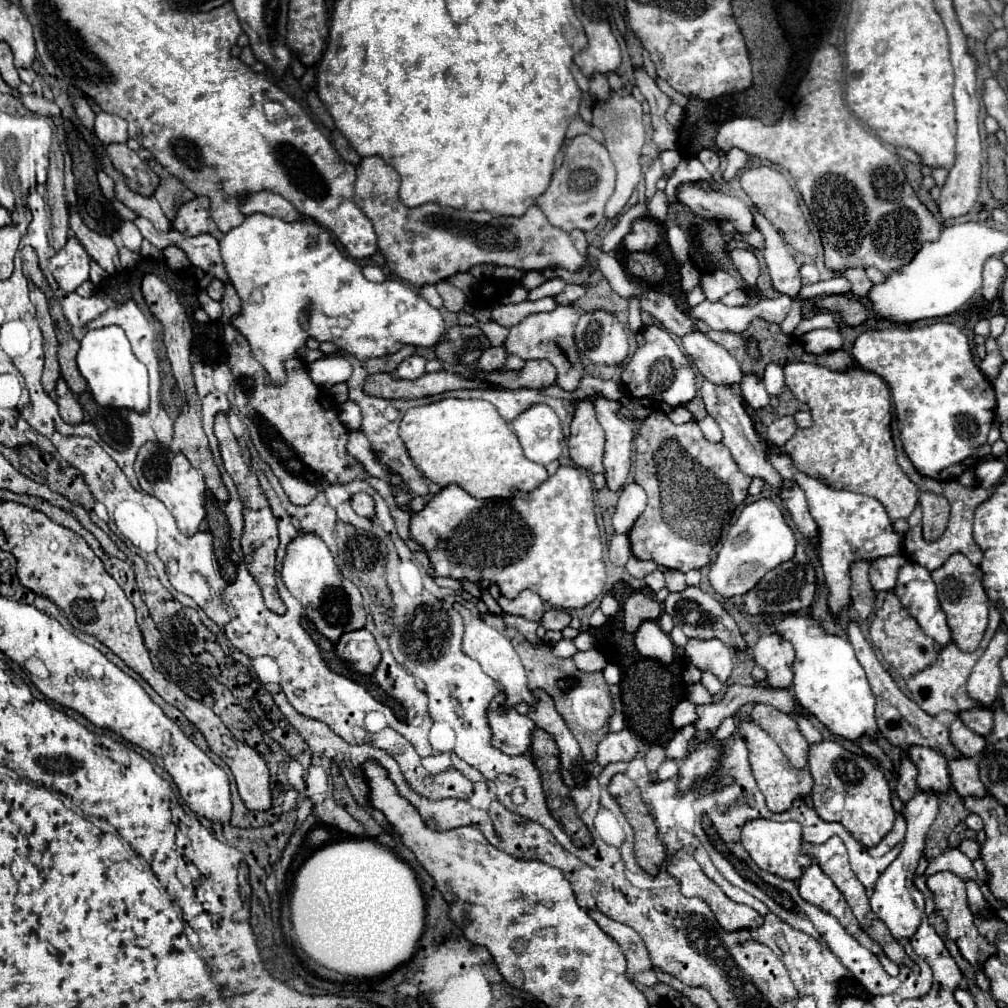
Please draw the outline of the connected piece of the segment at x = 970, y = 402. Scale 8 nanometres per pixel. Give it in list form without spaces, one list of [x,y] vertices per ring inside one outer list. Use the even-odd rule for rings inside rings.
[[[937,322],[921,328],[893,326],[881,332],[863,332],[855,340],[853,356],[861,368],[875,372],[889,384],[893,402],[897,406],[901,442],[919,474],[937,478],[943,468],[975,456],[979,446],[987,442],[987,434],[993,424],[993,408],[997,404],[995,390],[983,372],[975,366],[969,340],[957,326]]]

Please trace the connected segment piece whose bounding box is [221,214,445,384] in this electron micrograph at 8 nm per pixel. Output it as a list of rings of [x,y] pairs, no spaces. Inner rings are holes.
[[[253,214],[253,216],[247,216],[245,222],[237,228],[231,228],[227,234],[223,234],[221,238],[221,256],[223,256],[223,264],[225,264],[225,270],[229,274],[229,280],[231,284],[235,286],[239,298],[241,298],[241,312],[239,316],[235,316],[235,320],[231,322],[233,328],[247,338],[249,346],[251,346],[251,352],[255,356],[255,360],[259,360],[259,364],[269,372],[269,378],[271,378],[271,384],[283,384],[285,378],[287,378],[287,370],[283,368],[283,364],[289,360],[289,358],[299,358],[299,352],[307,346],[307,340],[309,338],[315,338],[319,342],[333,342],[339,350],[351,354],[353,358],[357,360],[369,360],[369,358],[379,358],[379,356],[389,356],[391,352],[397,352],[399,348],[407,346],[407,344],[413,344],[413,346],[435,346],[439,342],[439,338],[443,336],[445,328],[443,328],[443,318],[439,314],[437,308],[429,306],[421,296],[415,294],[415,290],[411,290],[411,286],[403,284],[401,280],[397,278],[389,278],[381,284],[375,284],[375,282],[369,282],[361,268],[355,264],[353,258],[345,256],[333,242],[331,238],[331,232],[325,230],[321,224],[317,224],[313,218],[303,218],[303,220],[295,220],[295,222],[287,222],[283,218],[273,218],[273,216],[265,216],[265,214]],[[339,318],[347,318],[349,324],[343,328],[339,326]]]

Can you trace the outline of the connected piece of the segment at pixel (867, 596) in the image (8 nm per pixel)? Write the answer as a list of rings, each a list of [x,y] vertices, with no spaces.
[[[857,562],[851,566],[851,598],[853,598],[853,608],[857,610],[857,614],[865,620],[875,604],[875,592],[869,584],[869,564],[871,562]]]

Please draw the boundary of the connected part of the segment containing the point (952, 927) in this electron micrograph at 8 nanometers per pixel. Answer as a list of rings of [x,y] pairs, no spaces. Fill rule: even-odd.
[[[937,872],[937,874],[927,878],[927,886],[935,894],[935,908],[941,912],[941,916],[947,922],[947,936],[959,946],[959,952],[963,954],[963,958],[975,968],[979,988],[989,990],[989,980],[987,980],[987,976],[983,972],[983,964],[991,956],[993,946],[989,946],[987,940],[983,936],[979,936],[979,932],[977,932],[977,926],[973,922],[973,914],[969,912],[969,906],[967,906],[965,882],[961,878],[957,878],[953,872]]]

